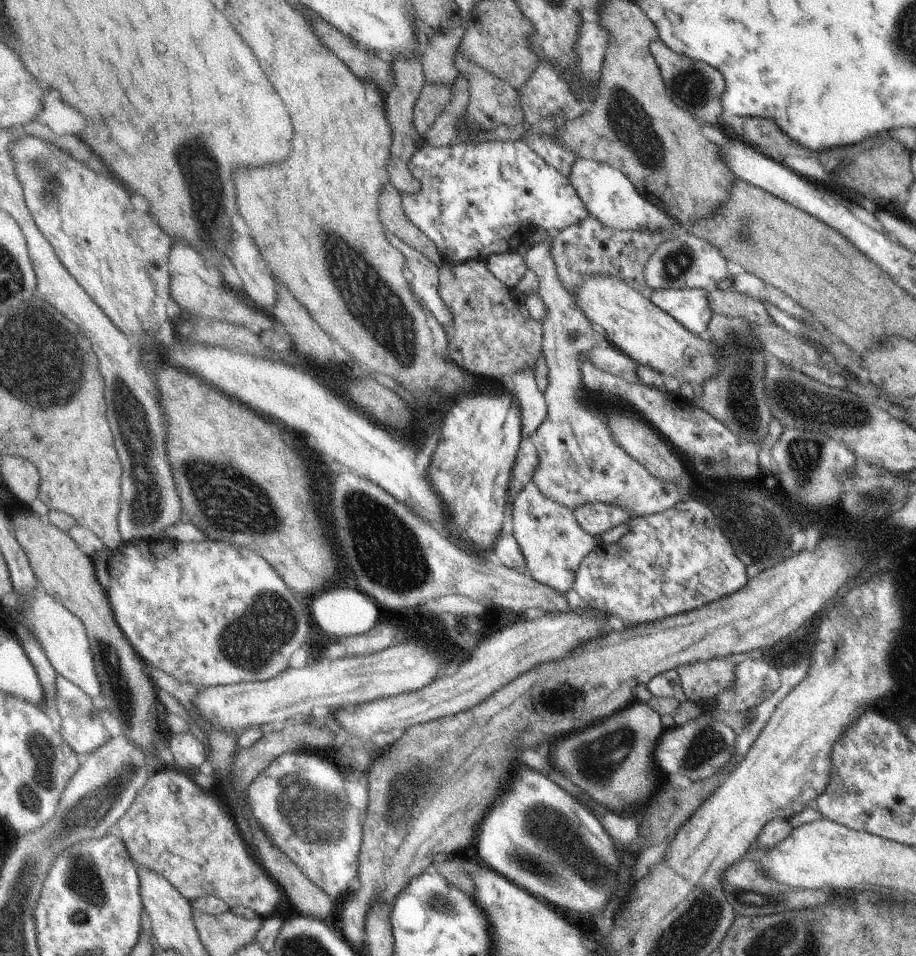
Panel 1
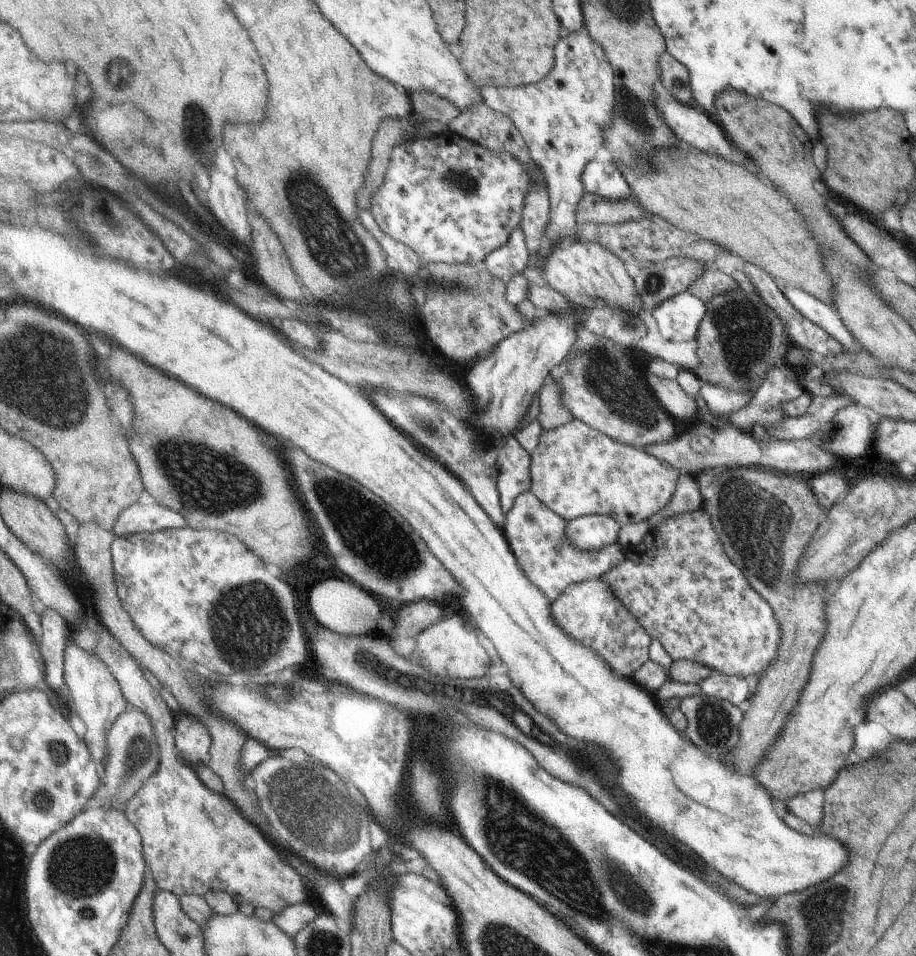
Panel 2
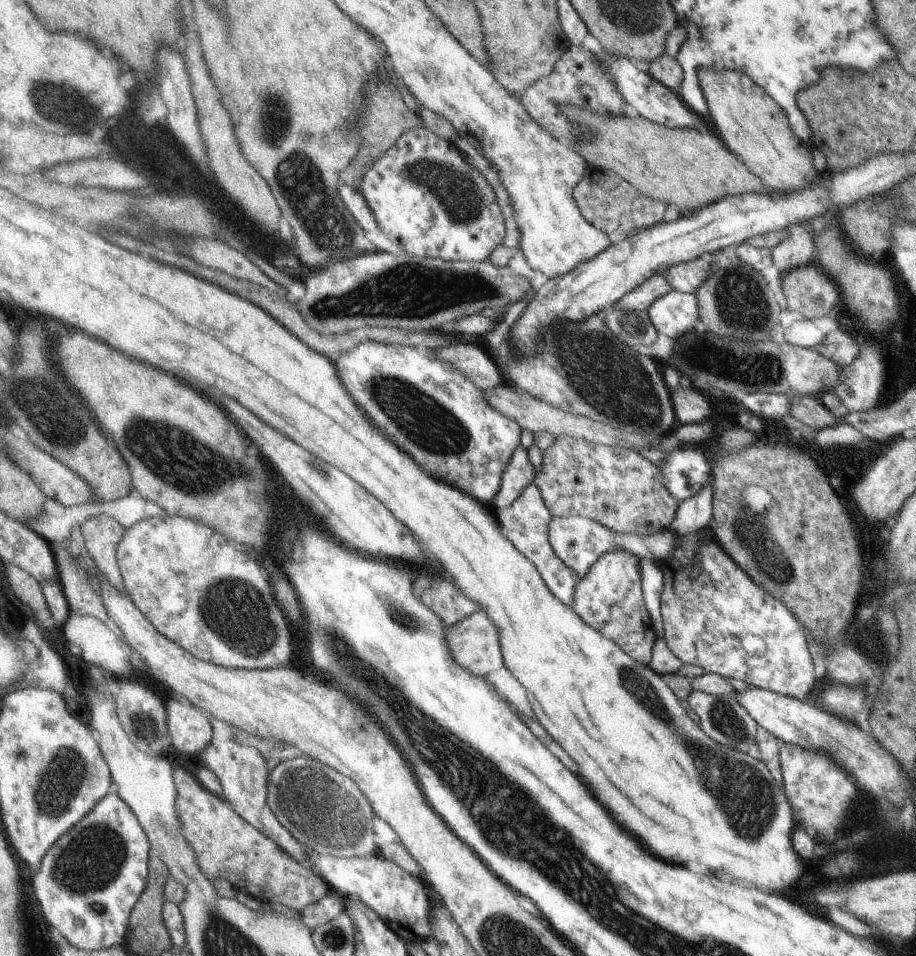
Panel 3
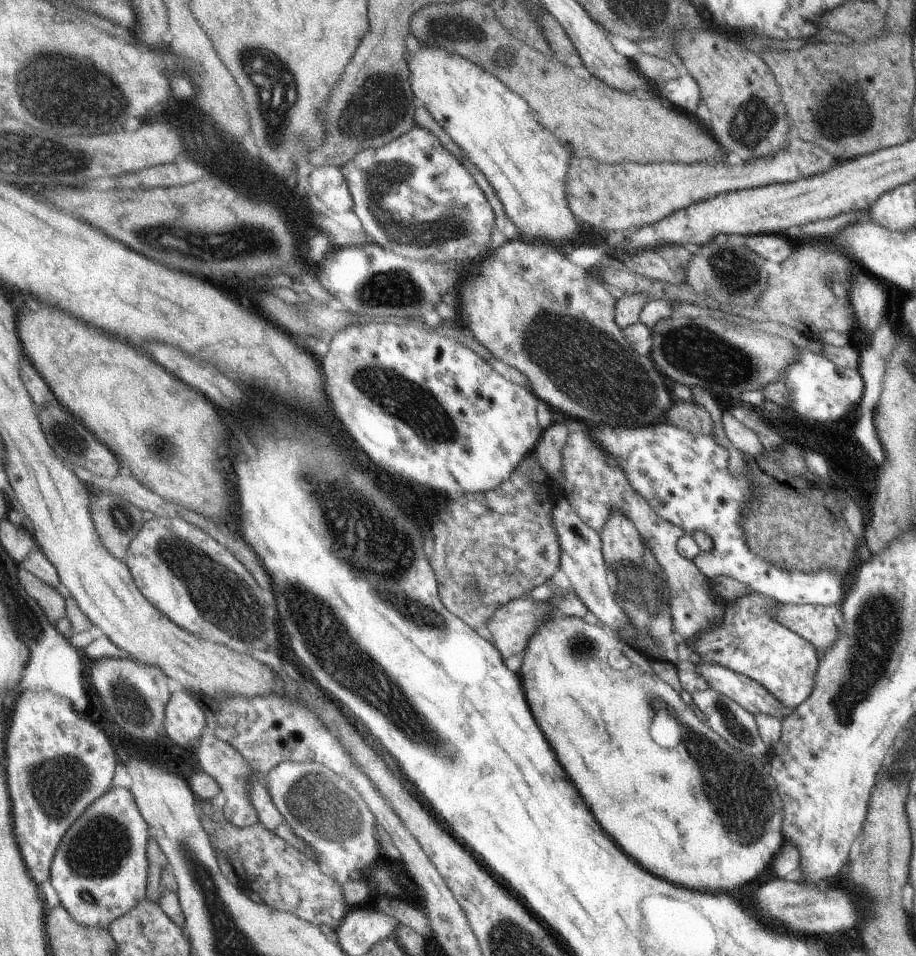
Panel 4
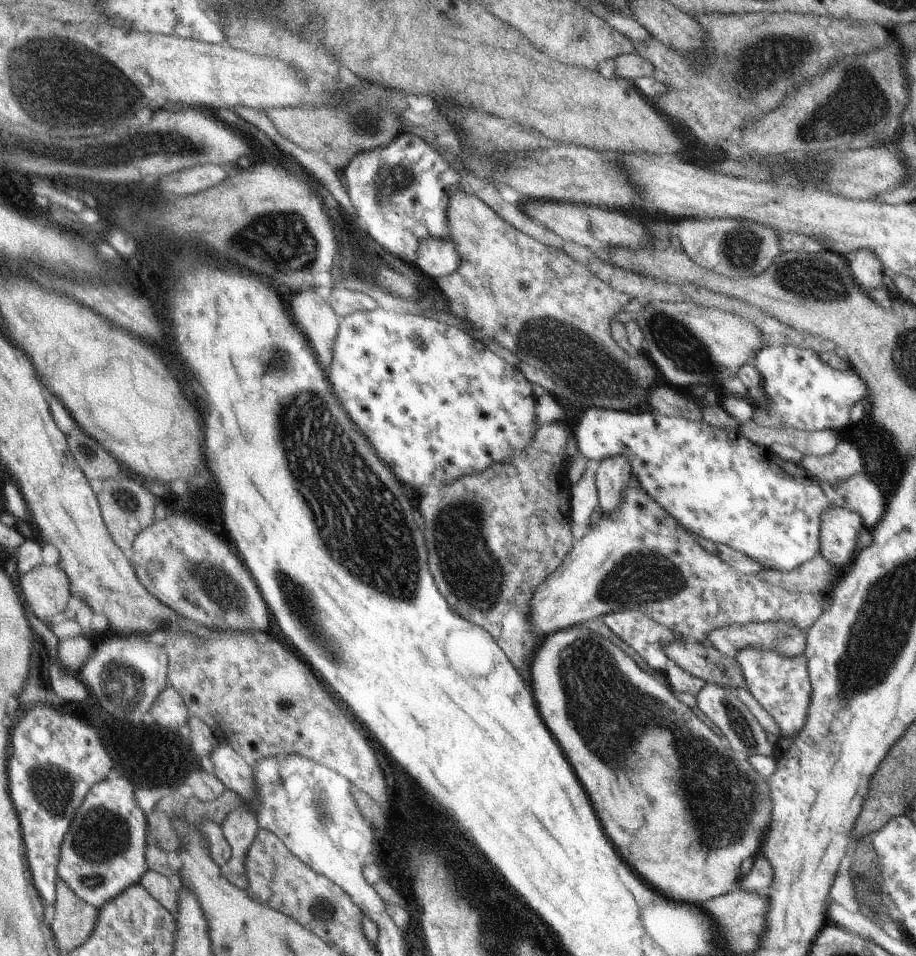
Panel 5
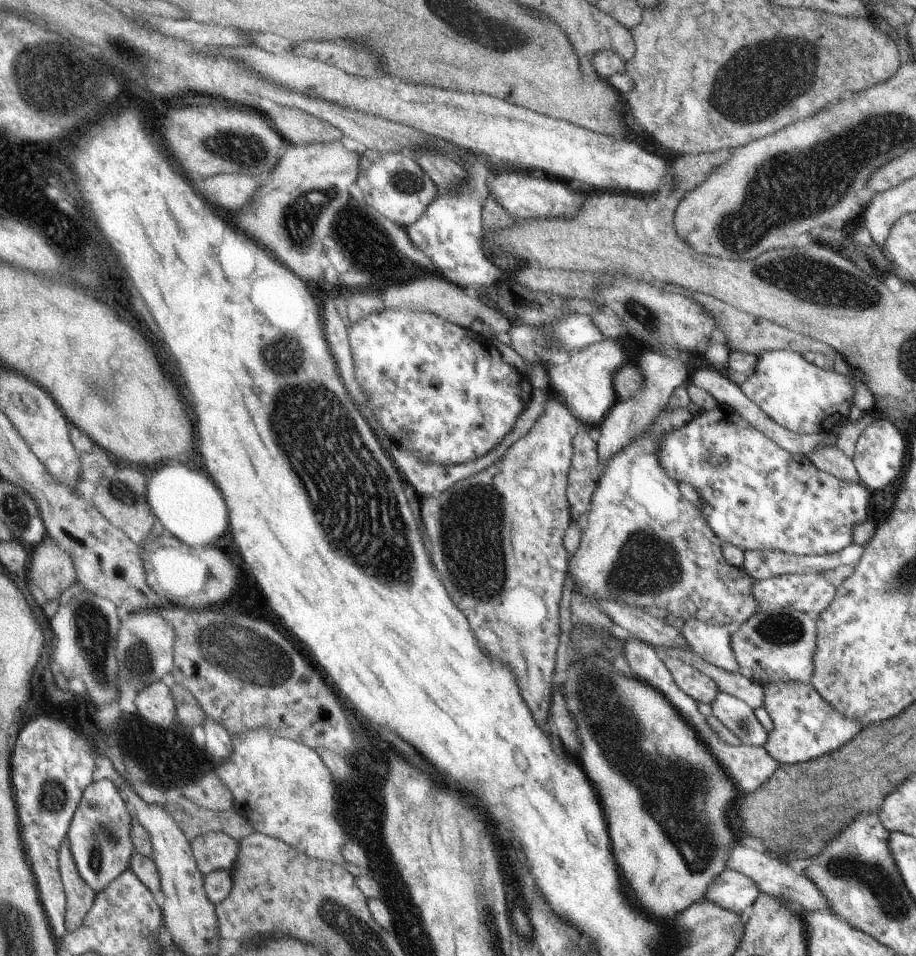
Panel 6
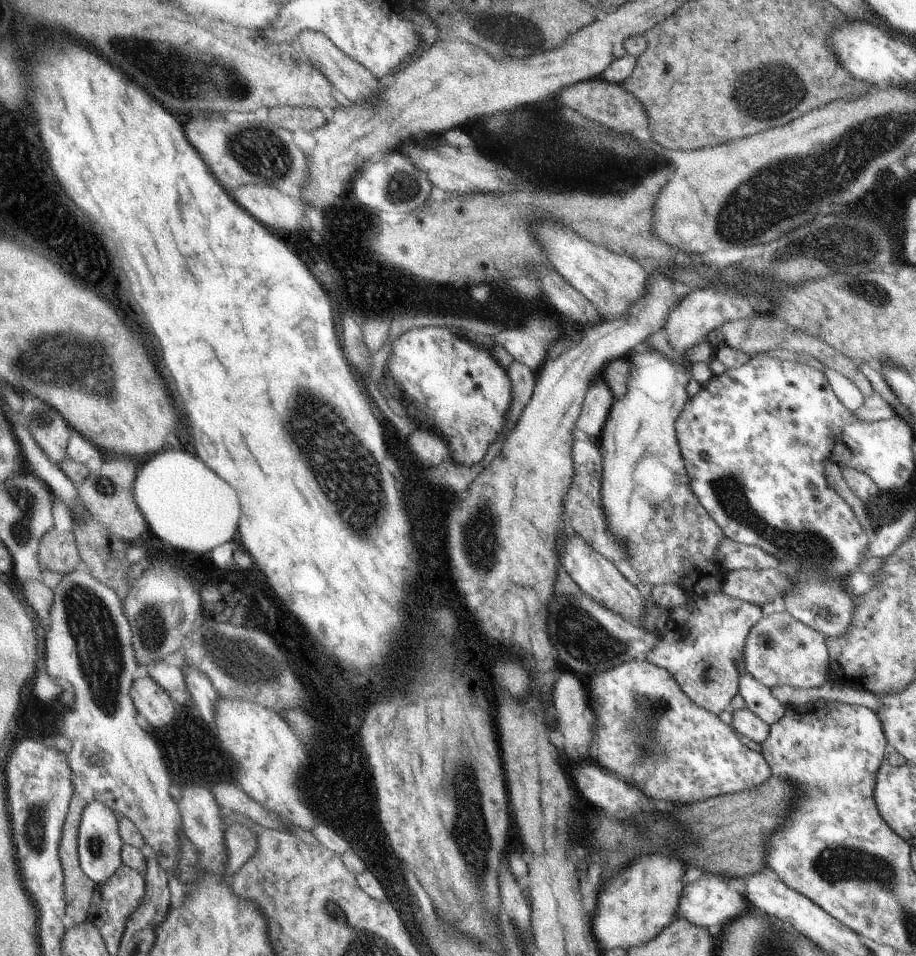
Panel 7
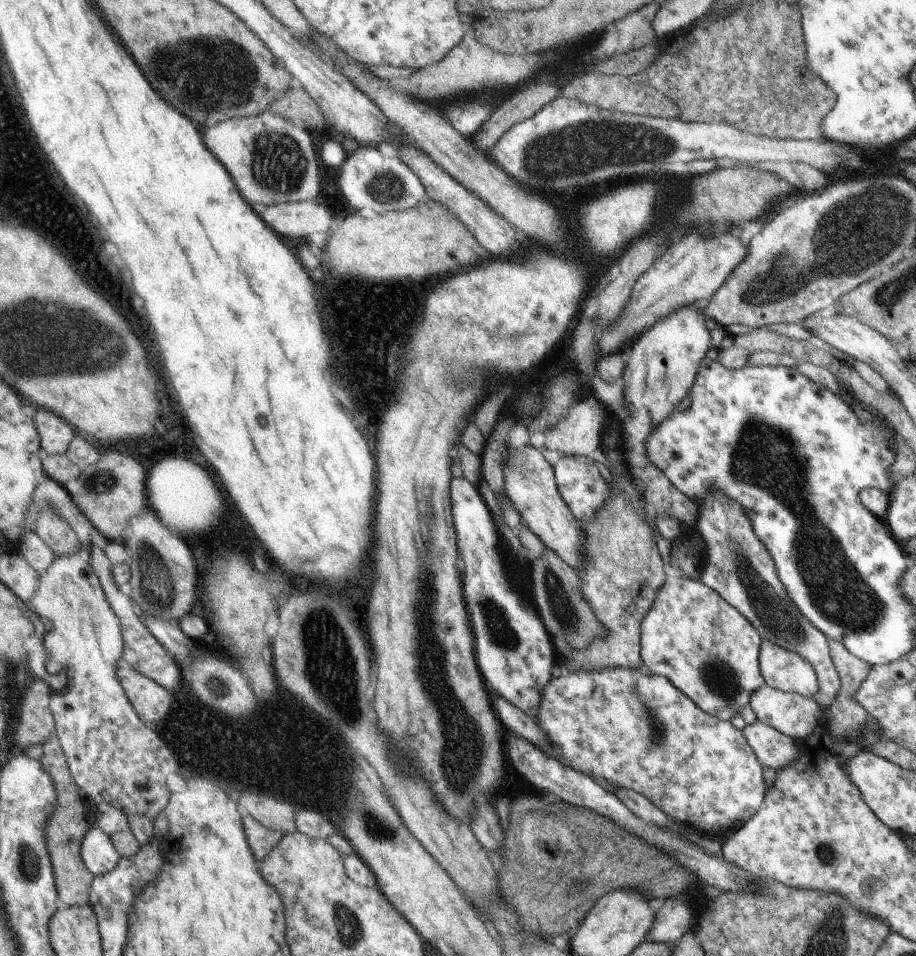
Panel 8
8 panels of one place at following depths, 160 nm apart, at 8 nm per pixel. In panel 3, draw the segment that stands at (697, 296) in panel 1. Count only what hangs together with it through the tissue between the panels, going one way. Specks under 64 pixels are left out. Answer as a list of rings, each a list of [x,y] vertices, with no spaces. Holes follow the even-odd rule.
[[[671,290],[654,301],[645,312],[656,332],[677,339],[693,331],[693,324],[699,318],[699,303],[694,294]]]

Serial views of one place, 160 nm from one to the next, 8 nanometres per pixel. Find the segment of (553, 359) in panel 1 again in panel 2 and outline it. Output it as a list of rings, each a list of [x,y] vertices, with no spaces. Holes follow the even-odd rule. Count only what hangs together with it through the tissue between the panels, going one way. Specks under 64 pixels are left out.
[[[585,28],[579,32],[566,32],[557,46],[555,46],[555,66],[542,82],[537,85],[529,85],[515,88],[499,88],[499,86],[485,86],[482,88],[485,103],[493,110],[501,112],[511,118],[513,124],[527,146],[531,158],[539,164],[548,181],[551,200],[551,222],[546,230],[546,242],[540,244],[537,254],[536,270],[545,279],[543,266],[545,266],[544,254],[553,252],[555,246],[565,246],[567,240],[576,231],[575,206],[579,204],[584,194],[580,177],[583,168],[594,158],[594,154],[603,146],[603,130],[611,124],[611,116],[615,112],[615,84],[613,84],[613,72],[606,60],[605,54],[599,44],[595,43],[586,32]],[[573,418],[555,430],[544,432],[539,447],[532,455],[531,471],[536,496],[563,520],[601,515],[613,517],[619,525],[648,520],[665,508],[675,490],[677,476],[681,472],[677,465],[664,463],[649,455],[643,448],[616,442]]]

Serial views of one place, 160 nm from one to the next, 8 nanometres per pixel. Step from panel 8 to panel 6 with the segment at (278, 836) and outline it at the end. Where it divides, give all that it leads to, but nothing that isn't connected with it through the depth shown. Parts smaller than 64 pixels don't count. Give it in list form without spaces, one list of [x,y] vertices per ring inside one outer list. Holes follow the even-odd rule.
[[[214,828],[209,833],[197,836],[191,843],[204,875],[217,871],[232,872],[240,853],[241,841],[232,839]]]

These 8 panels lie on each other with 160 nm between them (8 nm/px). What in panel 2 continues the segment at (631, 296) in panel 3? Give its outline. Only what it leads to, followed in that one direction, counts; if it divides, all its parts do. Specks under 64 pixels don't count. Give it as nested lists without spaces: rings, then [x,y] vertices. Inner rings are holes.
[[[687,256],[665,258],[644,267],[632,277],[641,308],[650,311],[665,300],[686,291],[703,274],[704,266]]]

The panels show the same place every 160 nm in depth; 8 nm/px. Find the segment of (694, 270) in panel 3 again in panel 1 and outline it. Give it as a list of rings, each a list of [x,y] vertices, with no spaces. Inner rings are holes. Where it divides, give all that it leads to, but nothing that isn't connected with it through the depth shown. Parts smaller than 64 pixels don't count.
[[[732,287],[726,290],[707,291],[709,309],[715,314],[724,314],[729,318],[743,318],[749,324],[769,325],[772,320],[767,316],[764,306],[757,300],[735,292]]]

